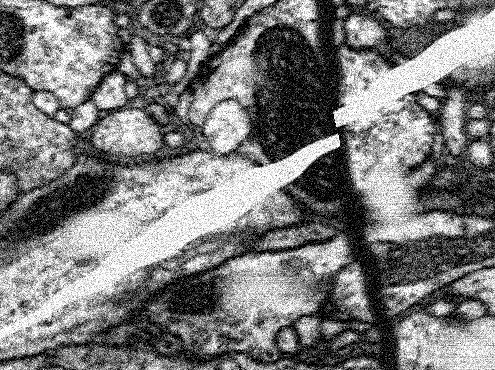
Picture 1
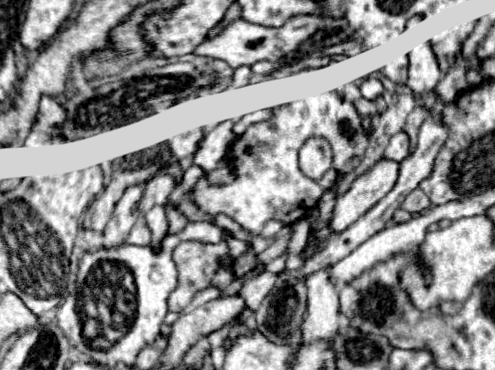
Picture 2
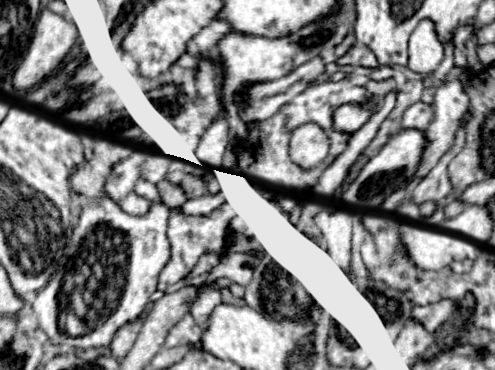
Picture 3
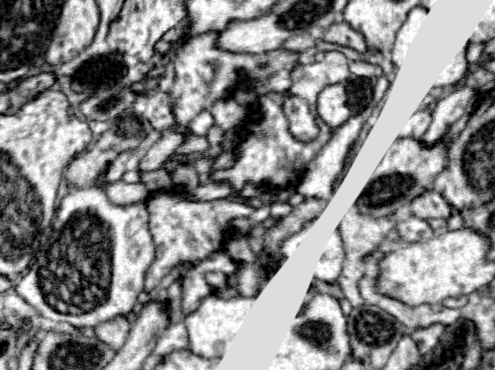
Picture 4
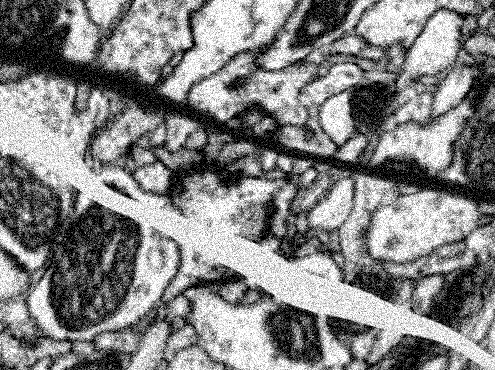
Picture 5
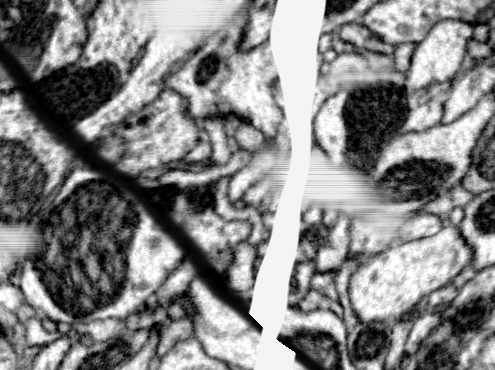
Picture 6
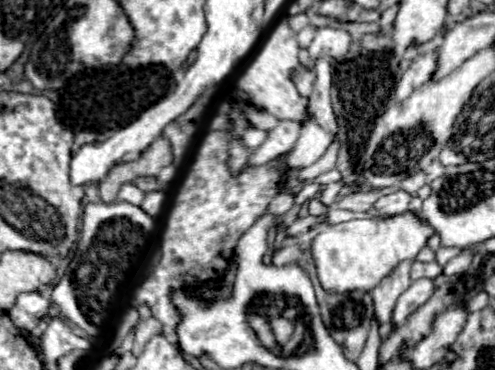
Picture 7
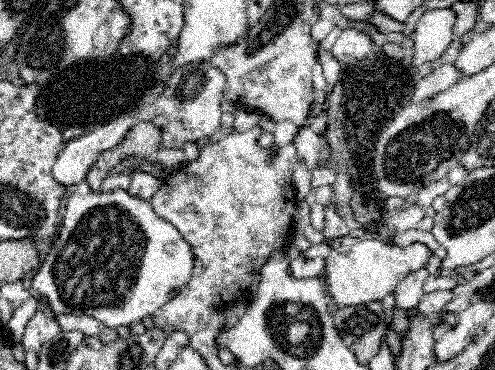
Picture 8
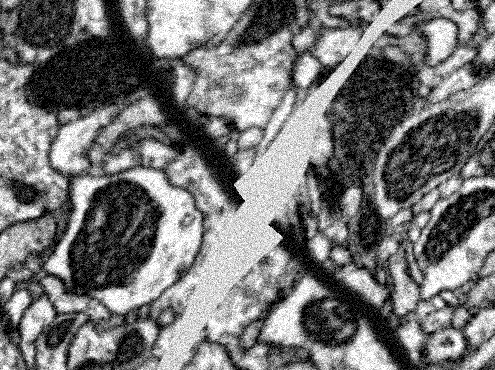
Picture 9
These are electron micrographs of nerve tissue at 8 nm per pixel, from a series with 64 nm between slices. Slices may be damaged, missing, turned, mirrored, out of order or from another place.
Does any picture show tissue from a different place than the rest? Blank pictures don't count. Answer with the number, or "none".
1

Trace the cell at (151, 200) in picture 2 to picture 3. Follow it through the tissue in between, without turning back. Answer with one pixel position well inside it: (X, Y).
(155, 170)

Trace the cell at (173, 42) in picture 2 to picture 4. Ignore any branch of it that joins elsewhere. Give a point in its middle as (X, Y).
(156, 1)

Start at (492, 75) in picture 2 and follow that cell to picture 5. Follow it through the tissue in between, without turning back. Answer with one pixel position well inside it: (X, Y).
(478, 44)

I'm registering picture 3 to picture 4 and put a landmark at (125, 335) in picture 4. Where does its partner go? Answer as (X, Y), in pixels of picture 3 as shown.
(133, 337)

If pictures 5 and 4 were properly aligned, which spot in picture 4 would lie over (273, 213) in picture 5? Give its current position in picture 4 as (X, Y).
(244, 233)

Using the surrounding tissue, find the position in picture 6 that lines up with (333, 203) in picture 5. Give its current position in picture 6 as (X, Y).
(325, 260)

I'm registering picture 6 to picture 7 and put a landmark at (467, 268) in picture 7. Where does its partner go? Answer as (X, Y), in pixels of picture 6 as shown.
(484, 292)

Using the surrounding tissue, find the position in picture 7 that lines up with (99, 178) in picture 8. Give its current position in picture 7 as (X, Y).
(112, 189)

